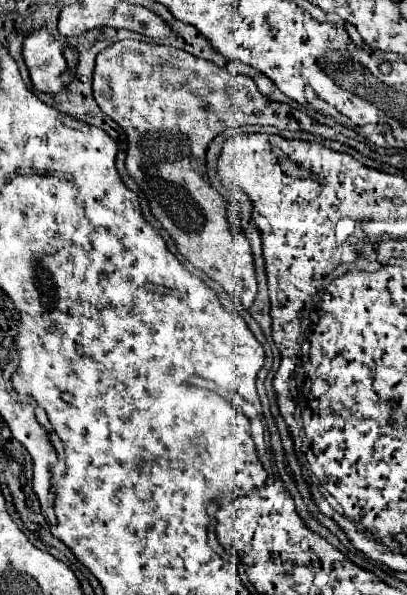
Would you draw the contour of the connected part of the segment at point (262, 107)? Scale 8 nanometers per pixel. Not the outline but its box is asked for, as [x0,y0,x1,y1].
[92,39,292,309]

